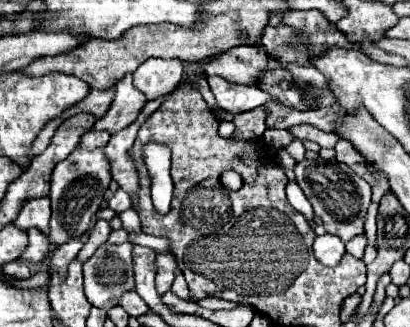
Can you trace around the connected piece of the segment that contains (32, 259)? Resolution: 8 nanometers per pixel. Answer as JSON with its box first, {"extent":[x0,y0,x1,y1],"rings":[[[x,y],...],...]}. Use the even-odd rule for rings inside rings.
{"extent":[19,229,49,265],"rings":[[[29,229],[27,237],[29,237],[29,245],[23,249],[23,253],[21,253],[19,259],[25,261],[25,263],[31,263],[31,265],[41,263],[41,259],[47,253],[49,239],[43,233],[39,233],[39,229]]]}

